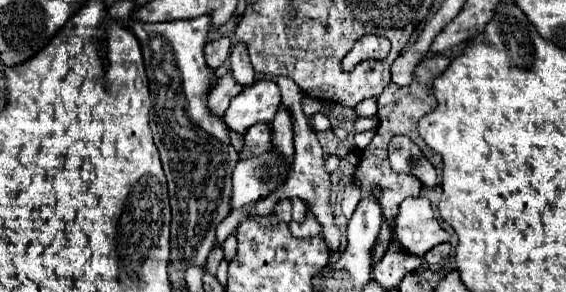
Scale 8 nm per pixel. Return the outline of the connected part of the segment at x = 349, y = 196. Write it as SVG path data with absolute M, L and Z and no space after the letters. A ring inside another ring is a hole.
M351 178L351 182L349 182L349 184L345 186L345 190L343 190L343 202L341 202L343 214L345 214L347 218L351 218L351 216L353 216L353 212L355 212L355 208L357 208L357 204L359 204L359 200L361 200L359 186L355 186L355 180Z

